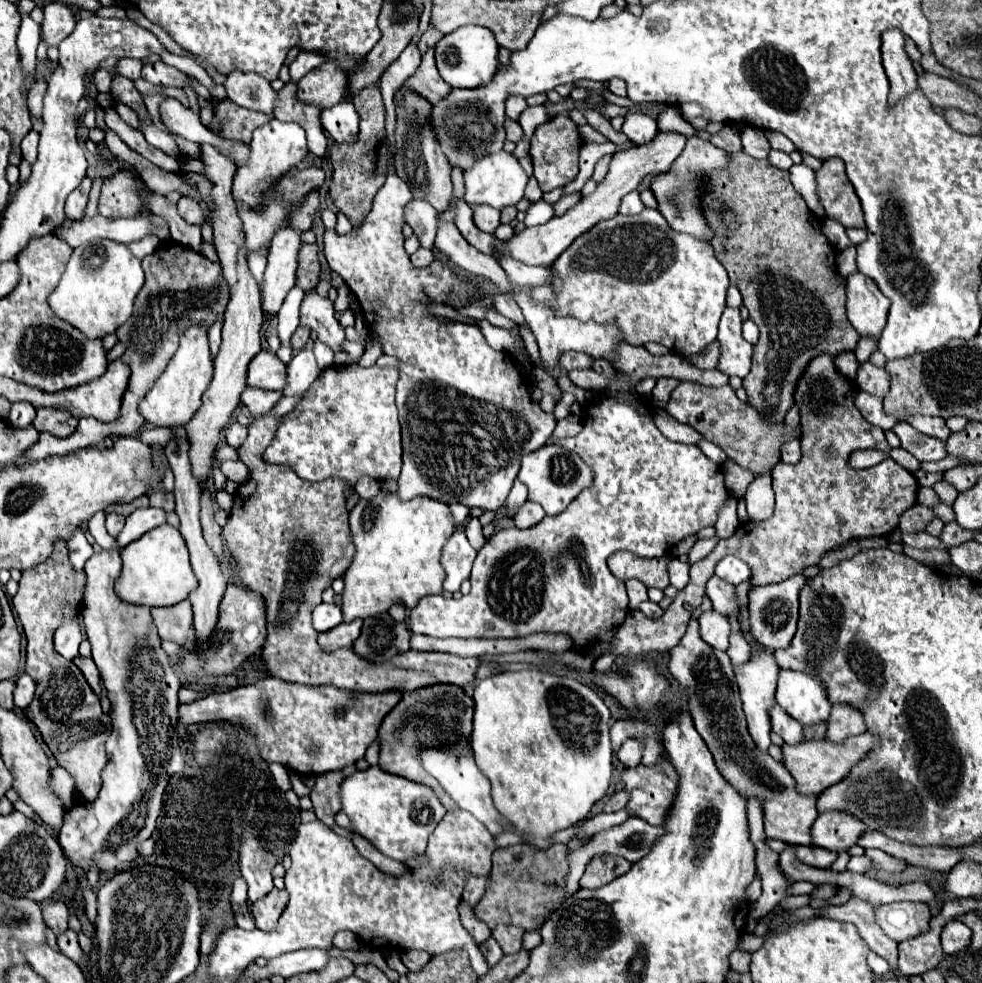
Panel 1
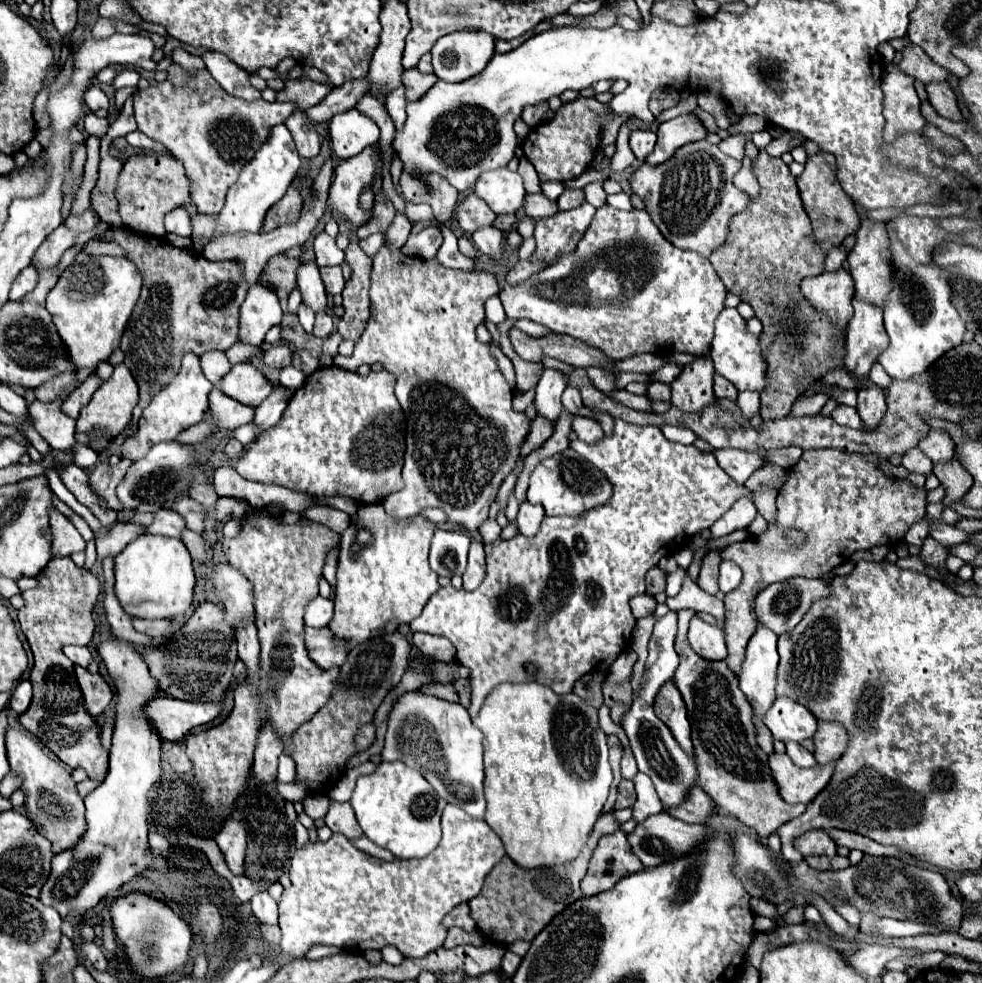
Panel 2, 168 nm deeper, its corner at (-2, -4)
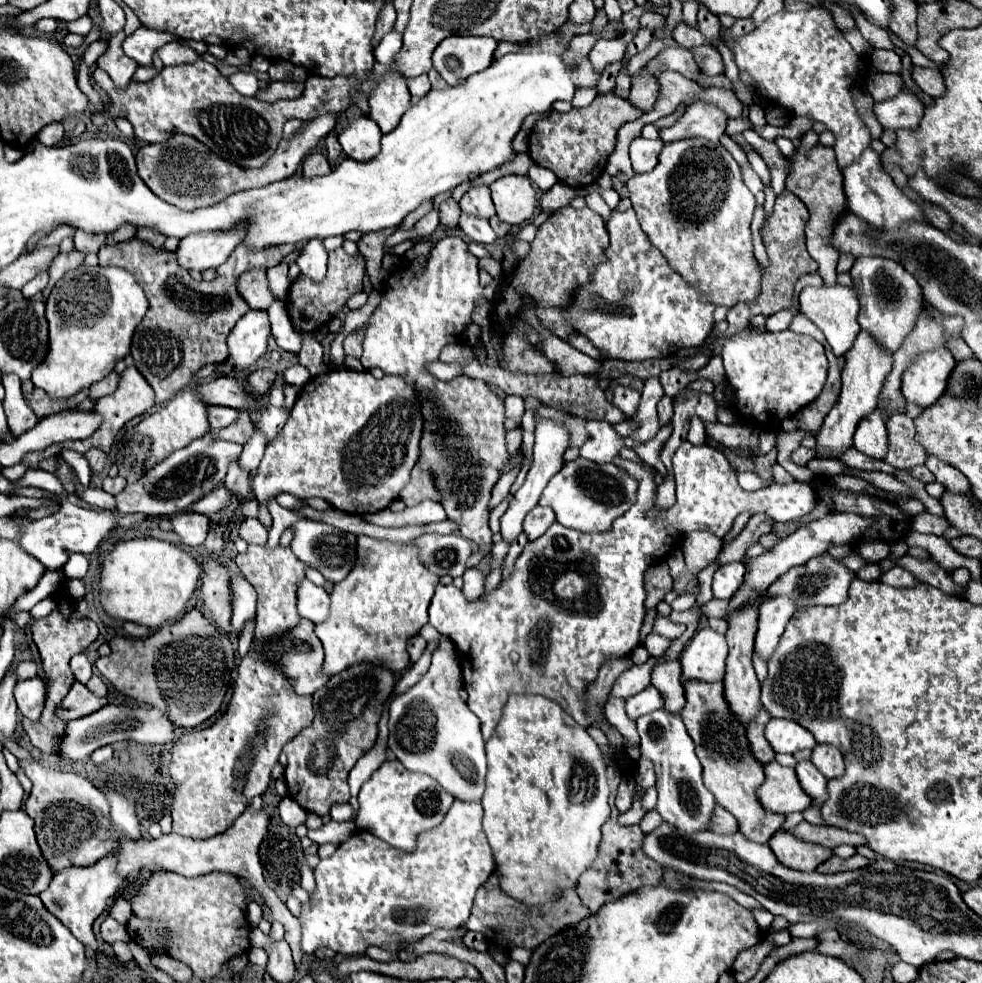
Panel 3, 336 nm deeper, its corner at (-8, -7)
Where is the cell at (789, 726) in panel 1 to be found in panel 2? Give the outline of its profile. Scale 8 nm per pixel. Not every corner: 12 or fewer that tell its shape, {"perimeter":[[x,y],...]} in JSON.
{"perimeter":[[787,743],[787,755],[797,767],[813,767],[815,757],[799,743]]}

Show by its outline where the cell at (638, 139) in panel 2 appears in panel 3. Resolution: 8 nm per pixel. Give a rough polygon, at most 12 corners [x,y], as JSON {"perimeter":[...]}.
{"perimeter":[[635,138],[631,162],[635,172],[657,166],[661,140]]}

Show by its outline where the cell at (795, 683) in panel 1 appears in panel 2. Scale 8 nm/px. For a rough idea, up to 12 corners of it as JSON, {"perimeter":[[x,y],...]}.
{"perimeter":[[779,697],[765,715],[773,739],[799,743],[817,731],[813,713]]}

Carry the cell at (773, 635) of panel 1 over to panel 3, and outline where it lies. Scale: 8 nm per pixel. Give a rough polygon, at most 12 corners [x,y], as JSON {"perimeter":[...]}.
{"perimeter":[[829,554],[793,566],[767,596],[839,606],[855,572]]}

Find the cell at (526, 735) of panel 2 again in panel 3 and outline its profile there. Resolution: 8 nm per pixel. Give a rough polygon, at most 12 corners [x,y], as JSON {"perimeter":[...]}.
{"perimeter":[[511,694],[487,740],[501,888],[575,886],[607,764],[551,698]]}

